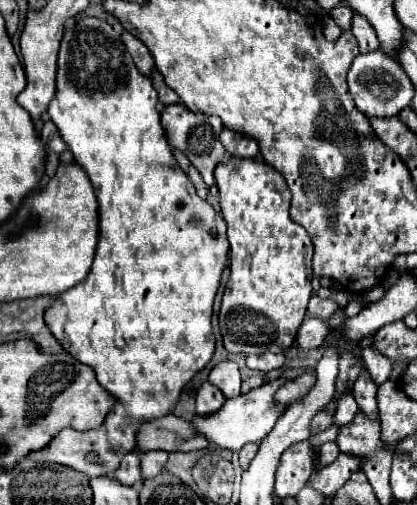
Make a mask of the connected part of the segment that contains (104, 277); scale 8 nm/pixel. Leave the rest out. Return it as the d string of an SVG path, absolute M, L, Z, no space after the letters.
M84 18L80 20L80 26L74 26L72 30L66 30L62 44L60 44L60 52L58 52L58 72L56 72L56 96L54 100L48 104L48 114L50 120L58 126L64 142L68 144L68 148L74 154L74 160L88 172L90 182L94 186L96 198L98 198L98 212L100 212L100 240L98 240L98 248L96 248L96 256L94 256L94 264L92 270L88 274L88 278L70 288L68 292L60 294L56 298L56 302L46 310L46 326L52 332L52 336L56 336L56 340L62 344L62 348L72 354L78 362L88 364L90 368L94 368L96 378L100 382L100 386L104 390L108 390L114 398L116 398L116 406L110 408L104 424L96 430L86 430L86 432L78 432L74 428L64 428L62 432L58 432L58 436L42 450L32 452L30 460L36 462L52 462L52 464L62 464L62 466L70 466L82 474L86 474L88 478L98 478L98 476L112 476L114 470L118 470L118 464L122 460L122 456L126 456L126 452L134 452L138 448L136 442L136 434L138 428L144 422L162 418L166 414L170 414L174 410L174 406L178 404L180 392L182 388L202 370L206 368L206 364L212 360L214 356L214 336L212 336L212 304L214 304L214 296L218 292L220 286L220 278L224 268L228 266L228 238L226 238L226 220L222 218L220 212L216 212L212 208L210 202L202 200L196 196L196 188L194 184L190 184L190 178L182 172L182 168L178 168L178 162L174 160L174 154L166 142L162 124L160 124L160 112L156 110L158 104L158 94L150 82L148 76L140 74L138 68L132 64L132 56L126 50L124 42L120 40L120 36L114 32L114 28L98 18Z

